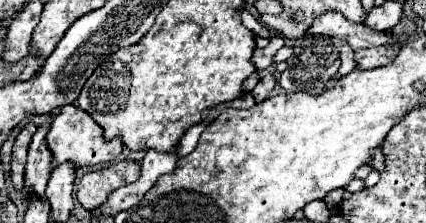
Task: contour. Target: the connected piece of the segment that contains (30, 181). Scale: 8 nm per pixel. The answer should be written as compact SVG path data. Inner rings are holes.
M43 124L37 128L31 146L29 146L29 156L25 164L25 188L33 190L37 196L45 198L45 186L49 180L49 174L53 170L53 152L49 146L45 146L45 134L49 130L49 124Z

